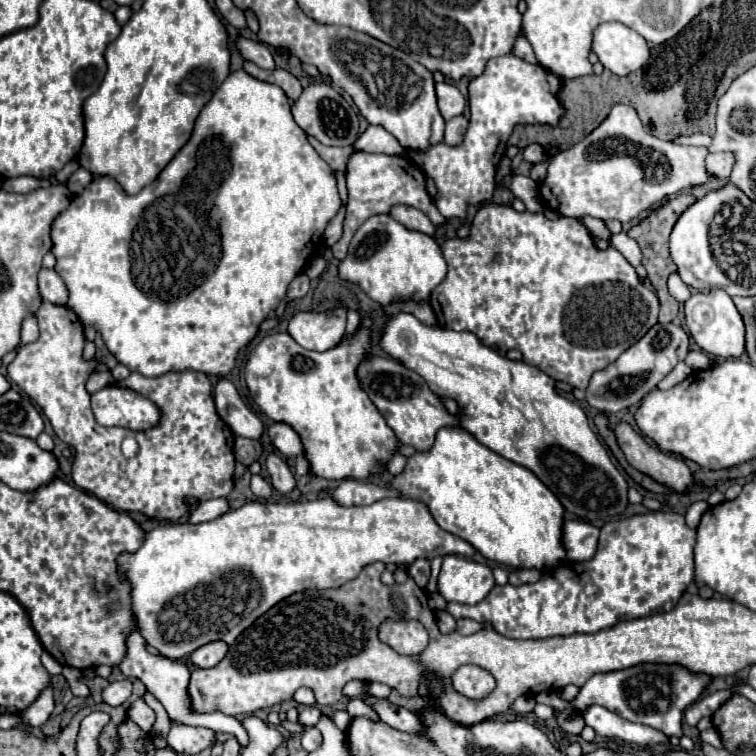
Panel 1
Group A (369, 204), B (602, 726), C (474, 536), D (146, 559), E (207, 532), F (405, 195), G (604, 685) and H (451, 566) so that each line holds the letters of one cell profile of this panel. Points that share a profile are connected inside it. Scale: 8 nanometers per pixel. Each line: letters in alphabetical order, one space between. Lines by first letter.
A F
B
C
D E
G
H

